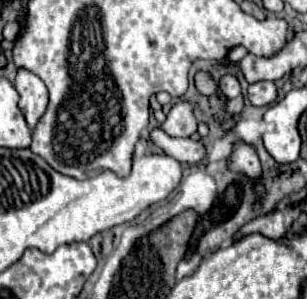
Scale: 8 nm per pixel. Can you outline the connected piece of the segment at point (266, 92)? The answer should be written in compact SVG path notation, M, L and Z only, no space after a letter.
M260 81L248 87L248 99L254 107L266 107L276 101L276 85L272 81Z

